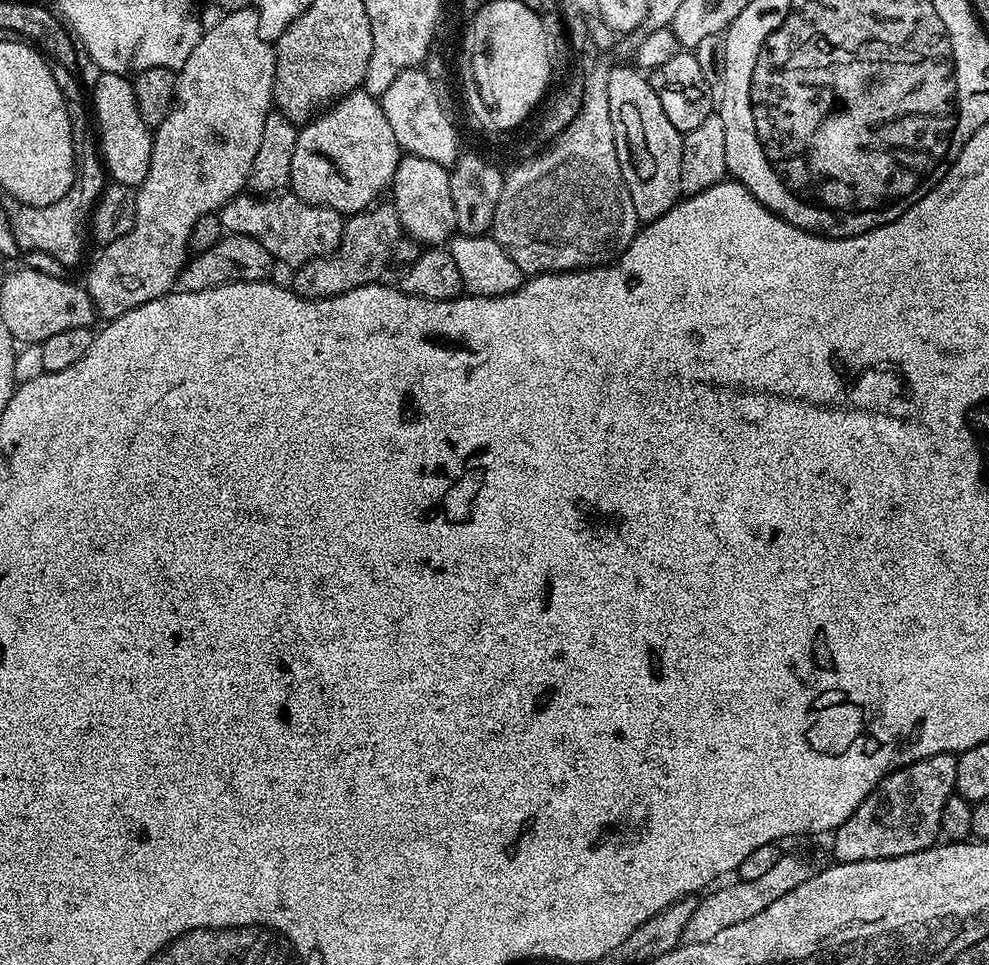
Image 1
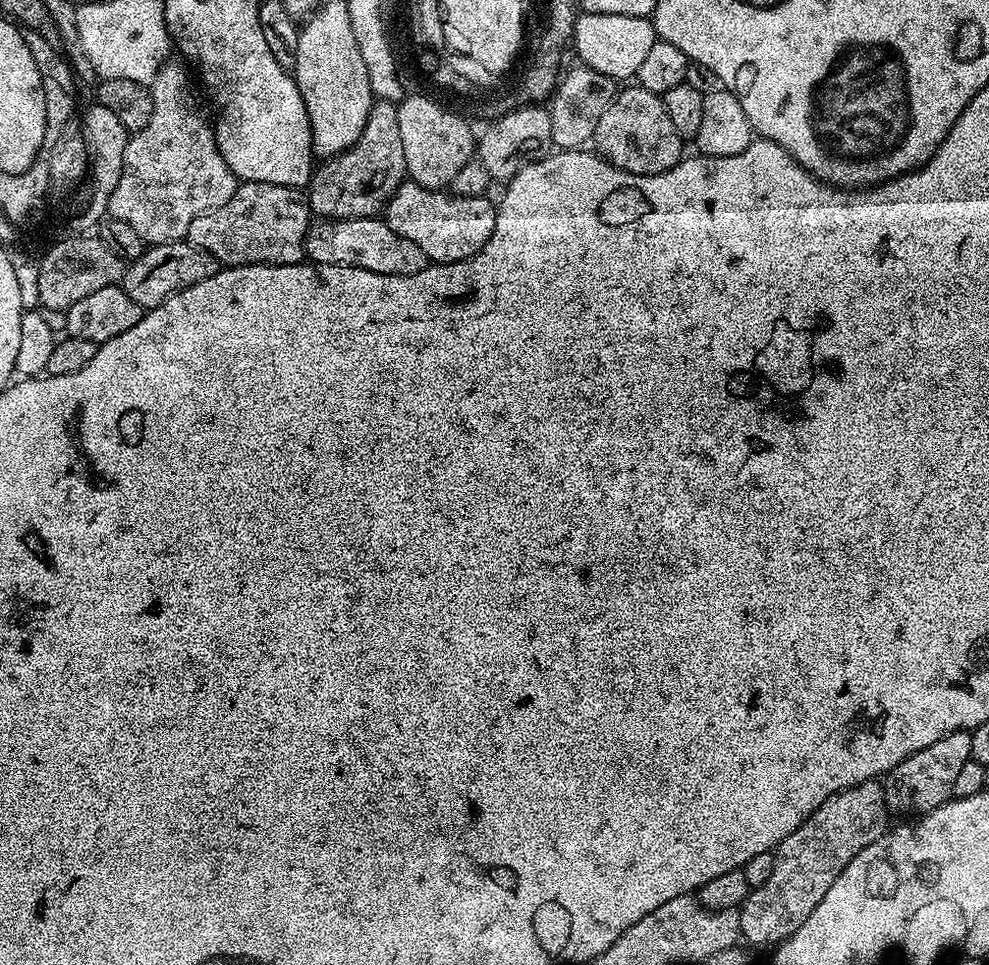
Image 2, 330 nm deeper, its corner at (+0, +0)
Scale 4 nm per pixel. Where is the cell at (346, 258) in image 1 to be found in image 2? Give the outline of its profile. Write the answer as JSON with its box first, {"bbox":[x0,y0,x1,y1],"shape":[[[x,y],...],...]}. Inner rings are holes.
{"bbox":[306,100,408,220],"shape":[[[376,100],[358,142],[342,154],[327,157],[321,164],[324,165],[313,171],[306,185],[308,207],[313,217],[326,220],[379,217],[408,175],[406,154],[402,154],[402,134],[398,130],[397,105],[391,100]]]}

